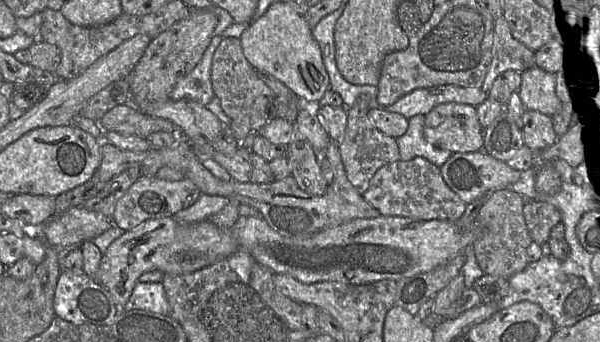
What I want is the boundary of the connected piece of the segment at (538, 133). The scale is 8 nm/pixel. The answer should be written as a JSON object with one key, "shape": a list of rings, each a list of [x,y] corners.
{"shape":[[[525,111],[523,123],[524,145],[533,152],[540,152],[558,140],[553,129],[551,116],[537,111]]]}

